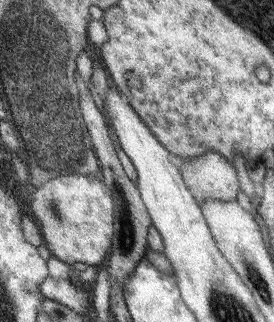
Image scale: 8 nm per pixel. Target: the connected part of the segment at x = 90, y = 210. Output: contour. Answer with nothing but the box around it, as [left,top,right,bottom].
[30,174,115,266]

